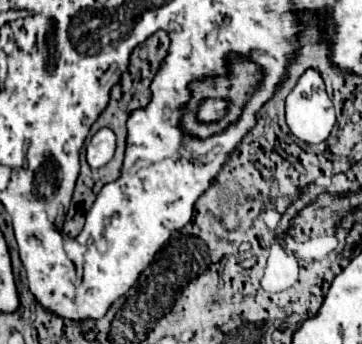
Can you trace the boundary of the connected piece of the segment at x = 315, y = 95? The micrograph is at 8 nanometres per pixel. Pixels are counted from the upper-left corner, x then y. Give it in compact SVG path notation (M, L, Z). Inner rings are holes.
M308 68L298 78L292 92L286 96L286 124L296 138L300 138L302 142L308 142L308 144L324 142L330 136L330 132L336 124L336 114L334 114L332 100L328 98L328 94L324 90L324 80L318 70Z

